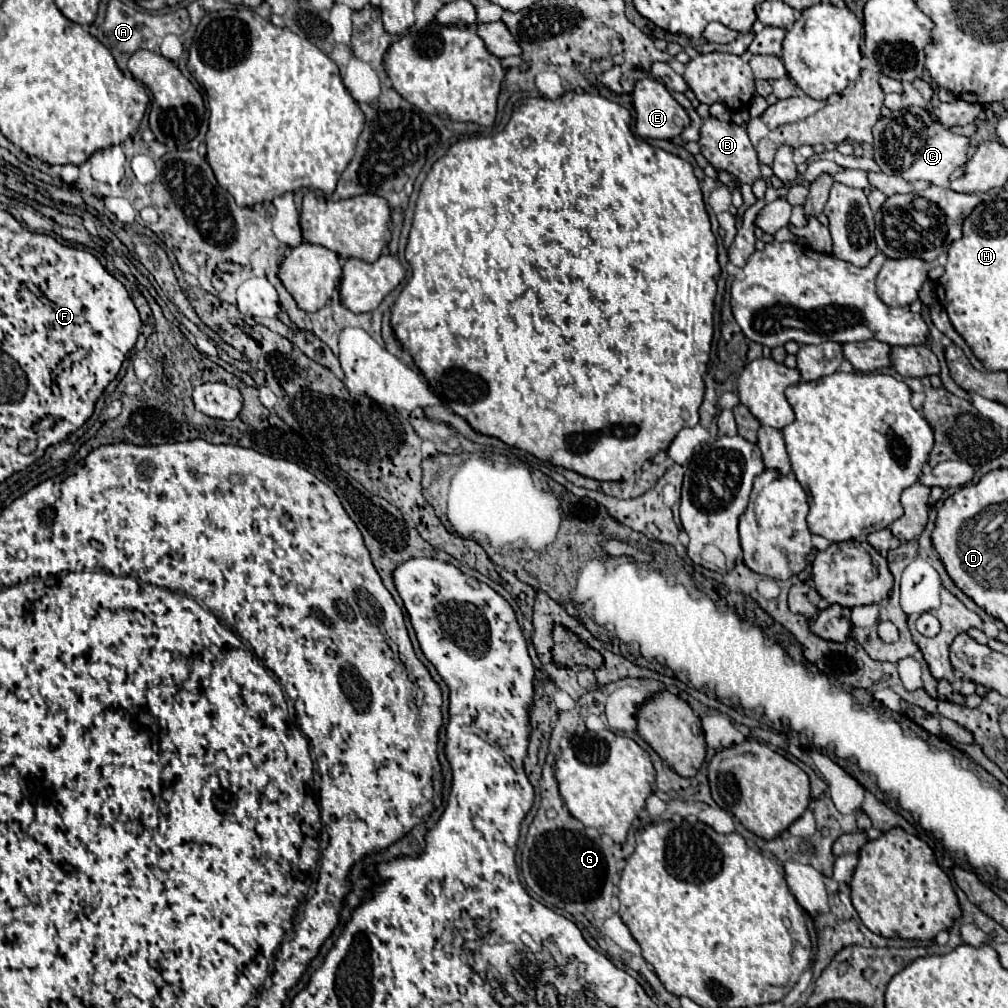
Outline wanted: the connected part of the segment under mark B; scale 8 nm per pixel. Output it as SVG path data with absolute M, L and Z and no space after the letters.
M715 117L705 119L701 125L699 147L711 165L737 175L741 179L741 183L753 185L757 179L761 179L761 169L759 169L759 159L755 155L755 147L751 143L747 131L739 125L735 125L733 121L719 121Z

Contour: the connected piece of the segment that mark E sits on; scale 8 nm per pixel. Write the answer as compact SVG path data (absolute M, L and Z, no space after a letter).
M653 77L635 83L633 107L637 111L635 133L643 139L675 139L691 125L687 111Z

